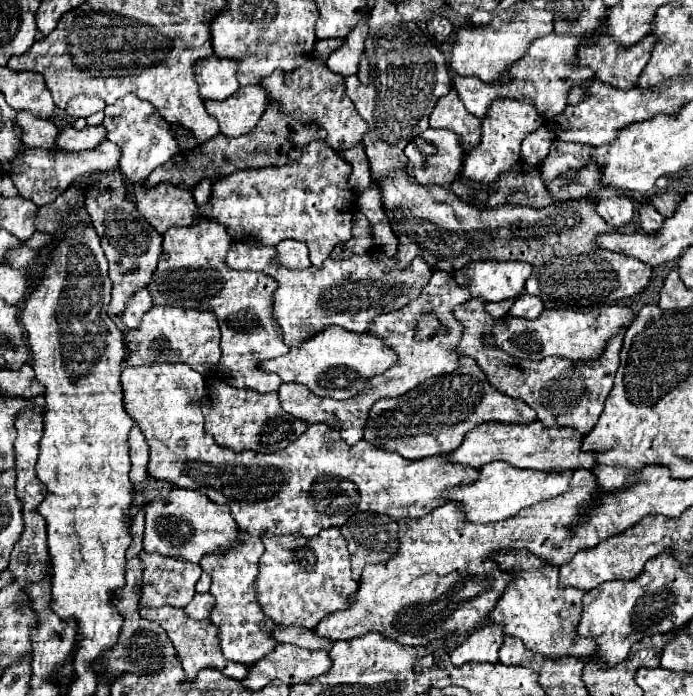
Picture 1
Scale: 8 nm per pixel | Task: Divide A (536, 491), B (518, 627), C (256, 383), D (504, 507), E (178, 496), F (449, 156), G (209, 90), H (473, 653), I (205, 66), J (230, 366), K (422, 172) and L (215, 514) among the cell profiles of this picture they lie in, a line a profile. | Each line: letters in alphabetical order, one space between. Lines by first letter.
A D
B
C J
E L
F K
G I
H

